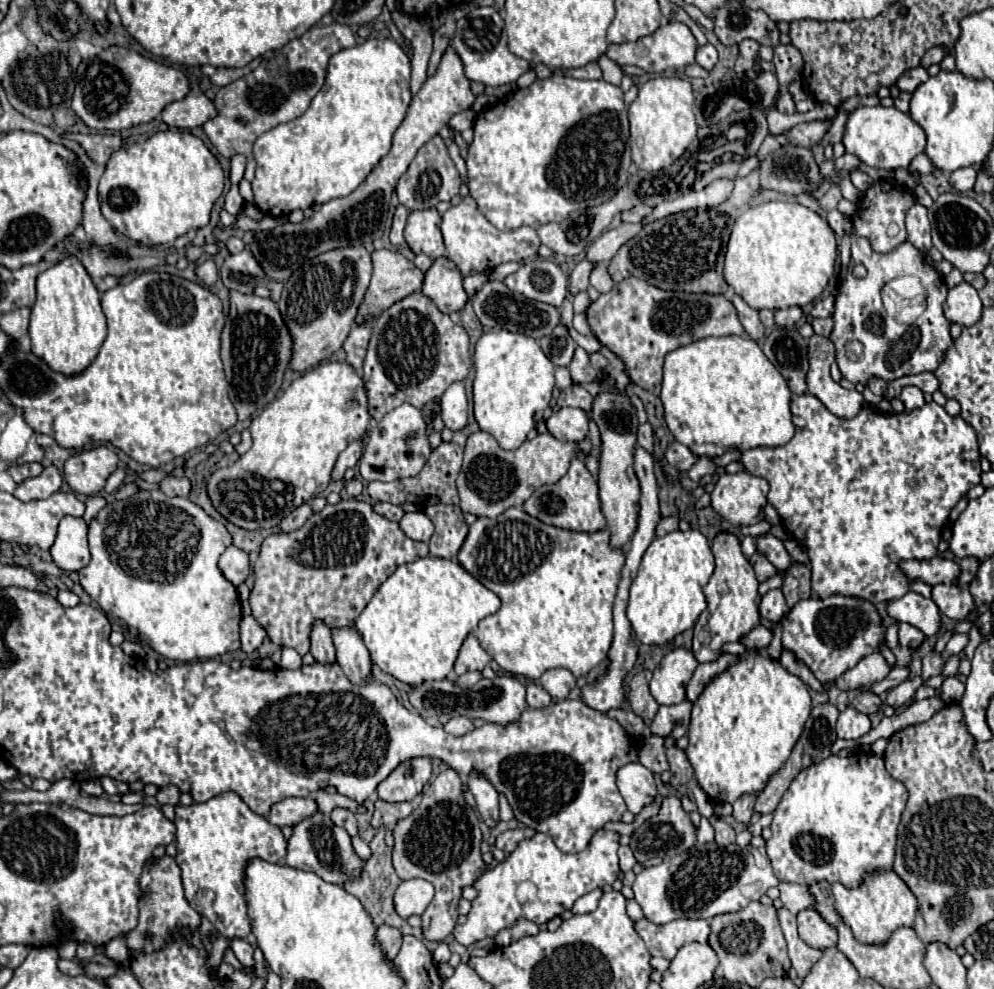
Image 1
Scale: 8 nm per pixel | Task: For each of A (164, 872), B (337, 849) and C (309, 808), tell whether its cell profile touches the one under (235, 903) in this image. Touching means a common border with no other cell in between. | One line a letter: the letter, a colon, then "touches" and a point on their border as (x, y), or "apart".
A: touches (183, 889)
B: touches (286, 850)
C: touches (271, 823)

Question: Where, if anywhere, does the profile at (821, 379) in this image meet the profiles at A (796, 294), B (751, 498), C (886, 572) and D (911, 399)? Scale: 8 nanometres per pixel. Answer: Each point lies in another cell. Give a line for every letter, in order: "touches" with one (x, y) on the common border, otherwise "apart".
A: apart
B: apart
C: touches (831, 411)
D: apart

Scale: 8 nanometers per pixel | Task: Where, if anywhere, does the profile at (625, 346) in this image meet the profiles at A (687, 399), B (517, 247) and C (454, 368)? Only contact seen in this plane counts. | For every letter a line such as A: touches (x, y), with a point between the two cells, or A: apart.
A: touches (690, 343)
B: apart
C: apart

